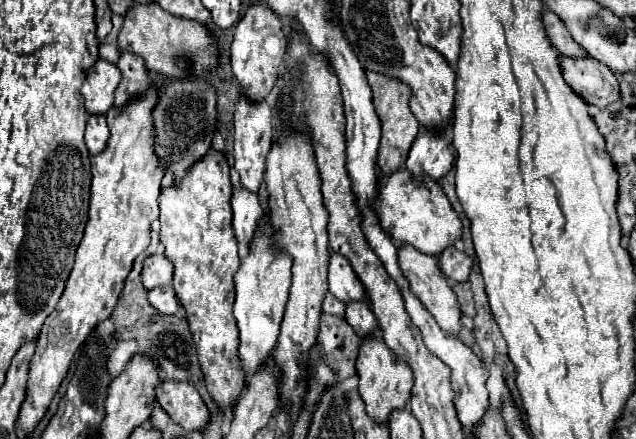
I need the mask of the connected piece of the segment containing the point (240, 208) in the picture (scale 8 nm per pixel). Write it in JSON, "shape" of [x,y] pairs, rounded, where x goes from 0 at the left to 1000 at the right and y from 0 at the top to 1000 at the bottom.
{"shape":[[[368,424],[365,428],[365,446],[362,446],[362,469],[365,469],[365,515],[371,528],[374,547],[393,551],[406,510],[415,497],[415,474],[406,460],[406,442],[399,437],[387,437],[387,428],[381,424]]]}

